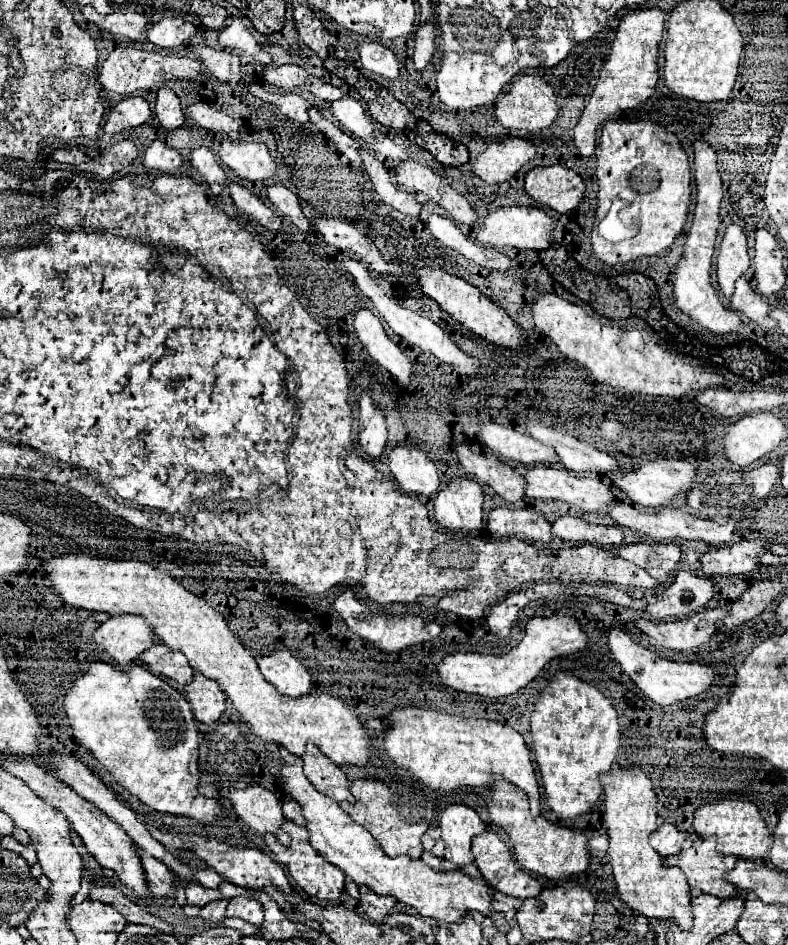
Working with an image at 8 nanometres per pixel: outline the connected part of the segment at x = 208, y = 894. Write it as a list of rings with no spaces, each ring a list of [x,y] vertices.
[[[190,882],[190,886],[188,886],[188,890],[186,890],[186,900],[188,900],[188,904],[192,904],[192,906],[206,906],[206,904],[210,904],[212,900],[218,900],[222,894],[218,892],[218,890],[208,890],[208,888],[204,888],[204,886],[200,886],[200,884],[196,884],[196,882]]]

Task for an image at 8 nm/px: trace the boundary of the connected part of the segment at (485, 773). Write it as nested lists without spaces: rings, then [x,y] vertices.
[[[396,708],[386,718],[384,750],[390,760],[422,778],[422,784],[432,790],[452,790],[456,786],[492,786],[496,776],[506,778],[516,788],[524,790],[530,800],[532,816],[540,814],[540,790],[530,762],[530,750],[516,730],[506,724],[438,714],[426,708]]]

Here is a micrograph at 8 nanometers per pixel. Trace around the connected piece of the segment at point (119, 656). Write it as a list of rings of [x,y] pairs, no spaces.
[[[122,614],[102,622],[94,630],[94,640],[120,668],[124,668],[154,644],[154,634],[142,616]]]

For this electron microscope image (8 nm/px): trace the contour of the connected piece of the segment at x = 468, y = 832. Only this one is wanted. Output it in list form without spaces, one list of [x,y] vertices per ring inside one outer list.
[[[452,804],[442,812],[440,818],[442,840],[446,842],[444,858],[454,862],[456,866],[466,866],[474,862],[470,852],[470,842],[474,836],[486,830],[484,822],[476,814],[474,808],[464,804]]]

